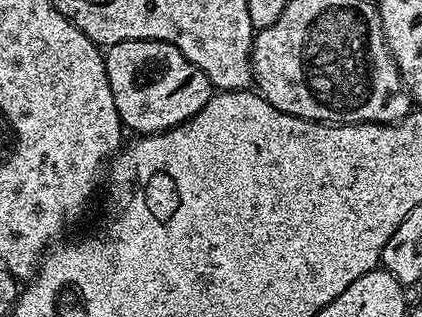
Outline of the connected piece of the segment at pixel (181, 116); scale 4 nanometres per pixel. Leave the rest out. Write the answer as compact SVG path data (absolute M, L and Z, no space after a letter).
M126 41L110 46L105 56L109 87L113 91L113 103L117 103L119 118L123 120L124 126L128 130L136 129L136 134L163 133L166 129L185 123L193 115L197 115L197 111L201 111L201 107L205 107L205 103L209 103L213 95L213 86L211 80L205 75L205 71L189 63L189 59L185 59L185 55L181 55L181 51L173 47L173 43Z

